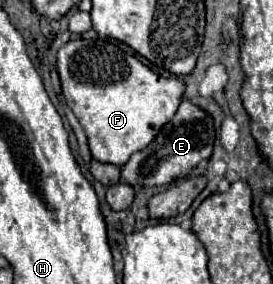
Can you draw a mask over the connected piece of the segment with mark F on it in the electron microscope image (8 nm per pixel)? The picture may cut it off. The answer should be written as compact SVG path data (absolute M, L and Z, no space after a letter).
M68 41L56 55L56 71L66 105L88 137L92 159L120 167L134 151L152 143L156 133L172 119L184 93L180 79L158 77L126 45L116 41Z

